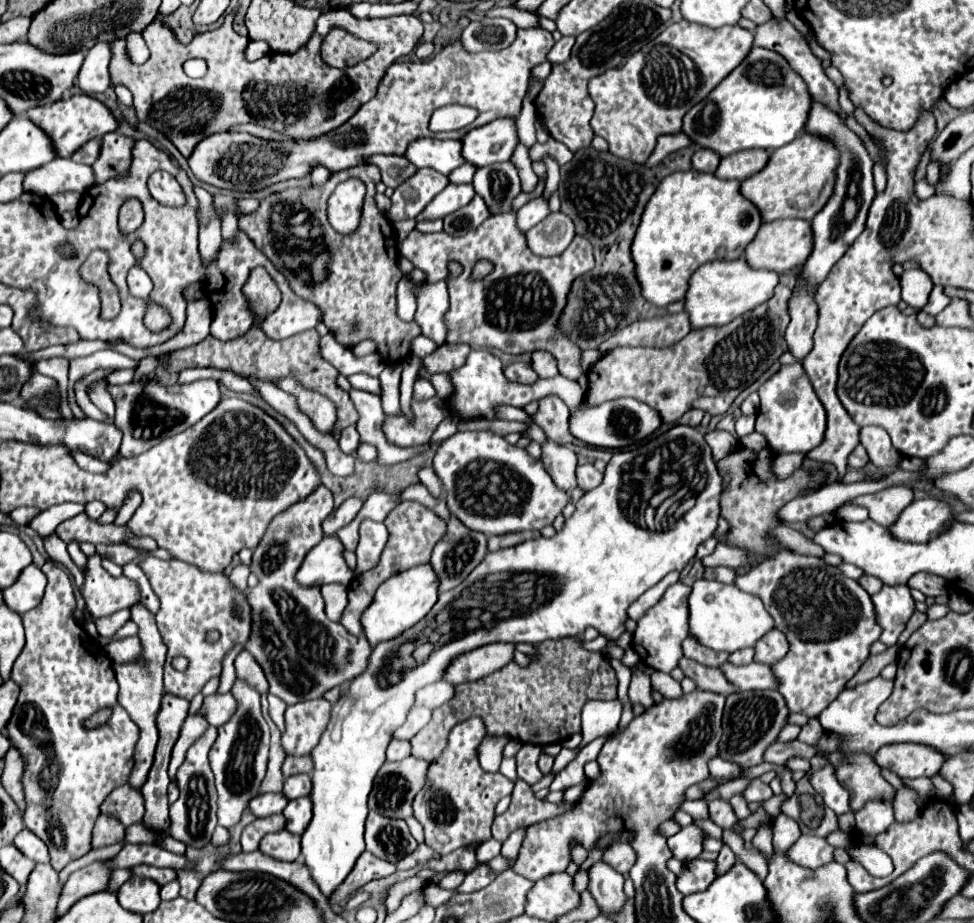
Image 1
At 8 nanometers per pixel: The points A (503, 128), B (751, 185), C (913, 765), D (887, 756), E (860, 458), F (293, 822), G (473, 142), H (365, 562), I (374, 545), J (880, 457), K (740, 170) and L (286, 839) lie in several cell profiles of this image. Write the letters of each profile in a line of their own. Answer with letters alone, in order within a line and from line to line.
A G
B
C D
E
F
H I
J
K
L

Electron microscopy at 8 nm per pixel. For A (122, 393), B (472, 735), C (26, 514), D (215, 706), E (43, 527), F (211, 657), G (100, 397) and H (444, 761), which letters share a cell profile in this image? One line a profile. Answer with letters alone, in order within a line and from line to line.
A
B H
C
D
E
F
G

